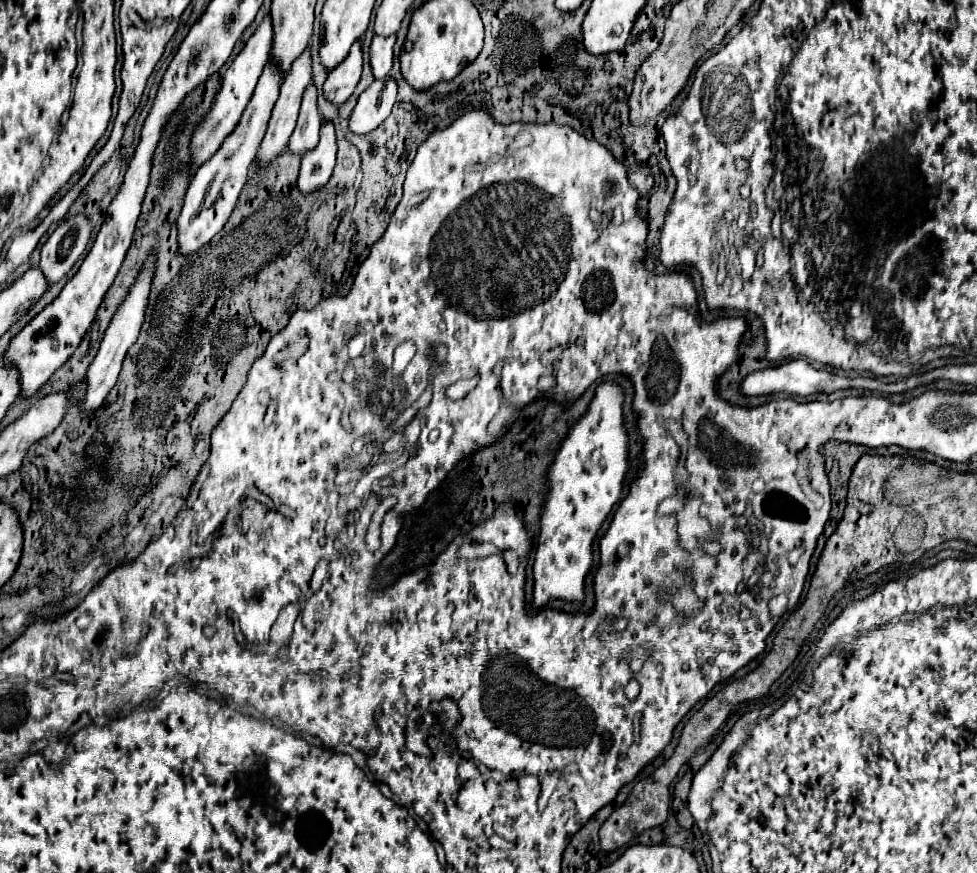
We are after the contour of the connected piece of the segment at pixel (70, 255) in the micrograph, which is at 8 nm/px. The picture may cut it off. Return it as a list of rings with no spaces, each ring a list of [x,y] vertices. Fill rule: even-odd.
[[[82,215],[64,221],[48,237],[40,255],[40,271],[48,287],[60,281],[74,267],[74,263],[82,257],[88,239],[90,239],[90,225],[88,219]]]

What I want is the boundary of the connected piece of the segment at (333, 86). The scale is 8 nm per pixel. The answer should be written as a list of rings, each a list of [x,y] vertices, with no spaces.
[[[356,41],[344,63],[340,63],[334,71],[328,73],[328,79],[324,83],[324,97],[334,105],[342,105],[354,93],[354,87],[360,81],[360,73],[362,73],[362,43]]]

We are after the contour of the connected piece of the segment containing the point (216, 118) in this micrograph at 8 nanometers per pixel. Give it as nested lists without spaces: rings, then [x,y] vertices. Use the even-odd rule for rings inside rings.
[[[266,15],[262,19],[262,23],[258,25],[258,29],[254,31],[254,35],[246,41],[244,49],[238,53],[238,57],[234,59],[234,63],[230,65],[230,69],[226,71],[224,79],[222,79],[222,89],[220,93],[216,95],[216,101],[212,105],[212,111],[202,119],[200,127],[196,129],[192,141],[190,141],[190,151],[192,151],[192,175],[194,171],[204,163],[208,161],[222,145],[222,141],[234,131],[236,123],[240,121],[252,93],[254,93],[254,87],[256,87],[256,81],[264,69],[264,65],[268,63],[270,59],[270,51],[272,51],[272,19],[270,15]]]

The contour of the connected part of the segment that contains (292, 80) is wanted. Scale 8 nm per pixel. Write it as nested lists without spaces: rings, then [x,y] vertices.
[[[308,47],[292,63],[292,69],[284,77],[284,83],[280,87],[280,97],[272,109],[268,131],[258,149],[258,157],[256,157],[258,165],[268,163],[272,157],[276,157],[286,149],[288,139],[296,127],[296,117],[304,89],[308,87],[310,81],[312,81],[312,55]]]

